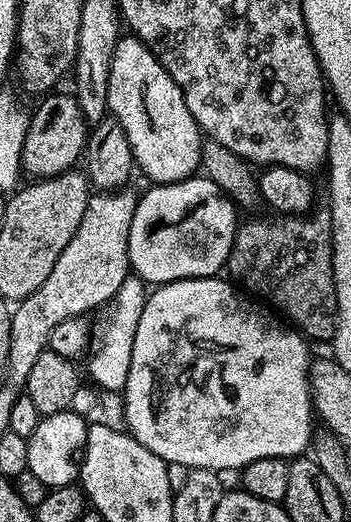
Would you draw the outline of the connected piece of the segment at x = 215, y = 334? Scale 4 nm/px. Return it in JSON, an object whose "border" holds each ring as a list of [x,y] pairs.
{"border":[[[217,275],[171,281],[153,288],[145,296],[142,319],[138,319],[138,331],[134,331],[134,351],[130,351],[130,371],[126,375],[126,383],[122,390],[122,421],[127,432],[131,433],[134,439],[138,439],[138,443],[142,443],[142,447],[146,447],[146,451],[154,451],[154,455],[158,455],[173,466],[185,465],[185,470],[188,471],[194,469],[217,471],[236,469],[236,471],[240,471],[244,466],[254,463],[258,459],[270,459],[271,457],[295,459],[307,454],[313,444],[314,408],[312,392],[309,389],[309,342],[295,328],[289,327],[287,324],[279,325],[274,318],[267,317],[260,309],[255,309],[247,301],[247,299],[249,300],[247,296],[240,297],[241,290],[231,280],[223,281],[222,278],[223,276]]]}

